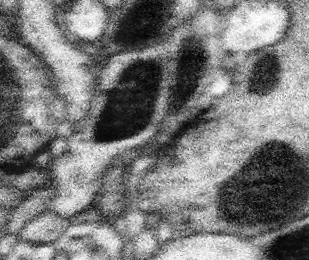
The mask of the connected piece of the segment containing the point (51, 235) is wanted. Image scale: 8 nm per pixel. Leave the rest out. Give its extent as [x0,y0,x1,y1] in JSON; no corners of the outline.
[17,211,72,244]

